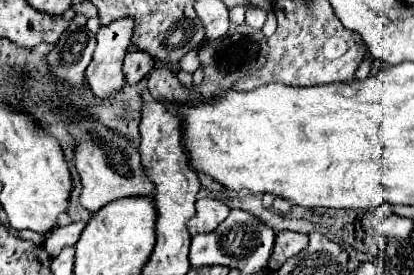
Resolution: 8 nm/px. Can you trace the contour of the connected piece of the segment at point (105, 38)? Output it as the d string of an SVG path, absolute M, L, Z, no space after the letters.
M120 17L110 25L102 25L96 33L96 51L86 67L86 81L98 97L108 97L126 83L122 73L124 57L132 45L134 23L130 17Z

